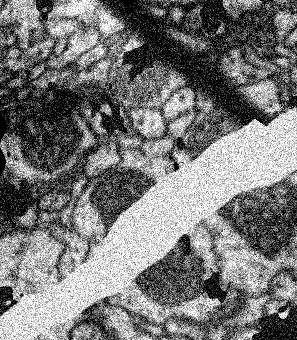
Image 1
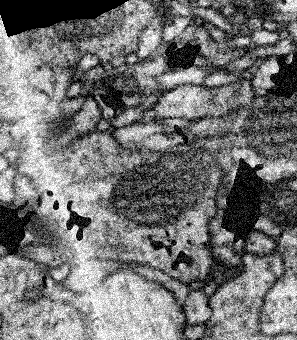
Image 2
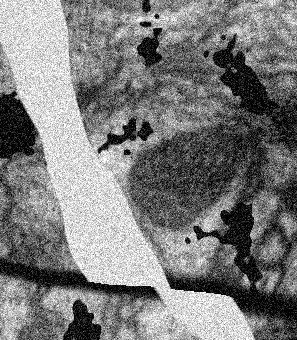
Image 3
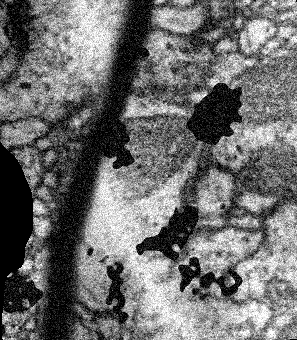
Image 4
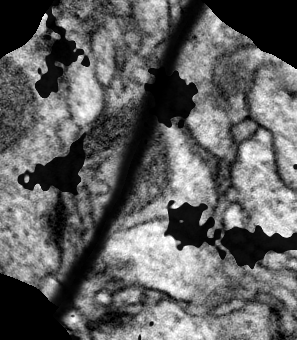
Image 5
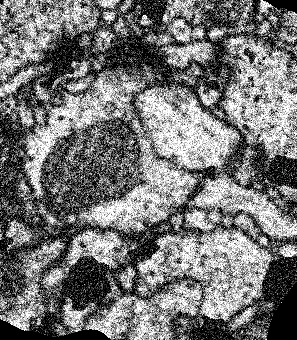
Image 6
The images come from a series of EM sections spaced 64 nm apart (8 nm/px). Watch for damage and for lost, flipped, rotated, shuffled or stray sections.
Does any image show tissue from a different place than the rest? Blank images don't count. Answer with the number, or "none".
1

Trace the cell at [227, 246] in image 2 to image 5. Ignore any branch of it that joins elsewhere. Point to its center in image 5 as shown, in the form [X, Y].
[207, 122]

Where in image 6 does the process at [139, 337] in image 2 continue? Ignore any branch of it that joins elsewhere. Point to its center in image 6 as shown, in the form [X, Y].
[181, 130]

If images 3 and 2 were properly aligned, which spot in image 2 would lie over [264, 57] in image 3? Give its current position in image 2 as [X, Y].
[216, 69]

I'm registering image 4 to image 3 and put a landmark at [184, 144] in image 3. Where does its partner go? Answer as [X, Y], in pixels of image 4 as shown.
[140, 130]

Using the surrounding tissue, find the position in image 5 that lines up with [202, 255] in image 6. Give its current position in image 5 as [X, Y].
[271, 205]

